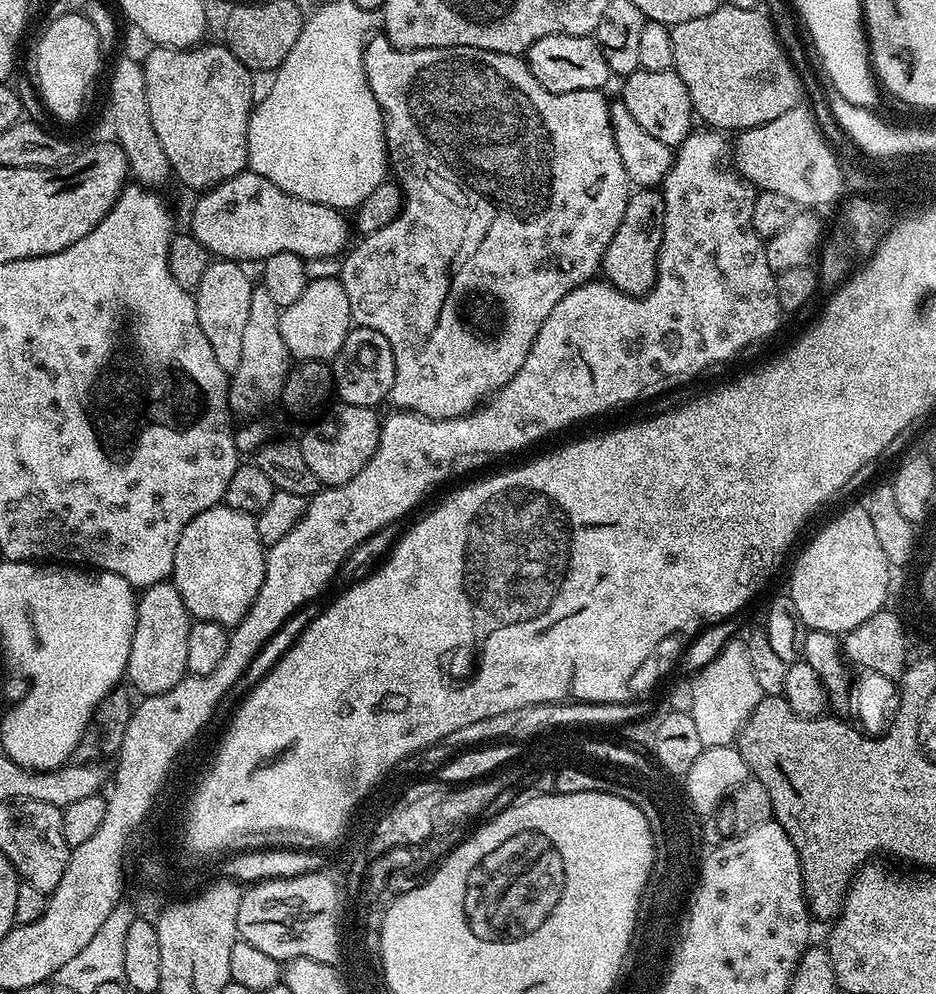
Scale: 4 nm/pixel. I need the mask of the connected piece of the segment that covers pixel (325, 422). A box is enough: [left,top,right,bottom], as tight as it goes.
[298,402,382,485]

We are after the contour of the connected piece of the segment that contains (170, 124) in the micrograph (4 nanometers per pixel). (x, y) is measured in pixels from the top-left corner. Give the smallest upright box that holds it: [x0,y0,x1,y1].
[142,43,254,190]

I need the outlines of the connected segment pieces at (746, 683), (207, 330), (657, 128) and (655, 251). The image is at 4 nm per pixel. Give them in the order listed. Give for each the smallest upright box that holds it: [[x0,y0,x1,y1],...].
[[691,638,762,748],[194,259,254,374],[619,68,694,149],[602,188,664,296]]

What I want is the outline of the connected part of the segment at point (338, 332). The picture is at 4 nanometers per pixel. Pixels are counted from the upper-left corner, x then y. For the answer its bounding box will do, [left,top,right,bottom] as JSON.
[278,275,353,362]

